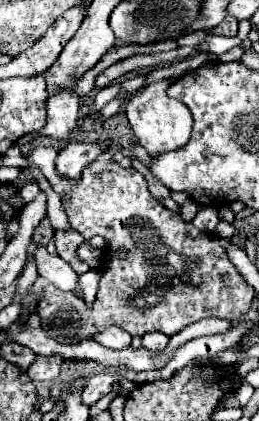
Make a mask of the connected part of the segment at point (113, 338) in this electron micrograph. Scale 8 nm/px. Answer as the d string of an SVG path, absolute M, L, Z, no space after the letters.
M109 327L107 331L101 331L95 341L109 349L125 349L131 345L131 335L127 335L127 331L121 331L119 327Z

